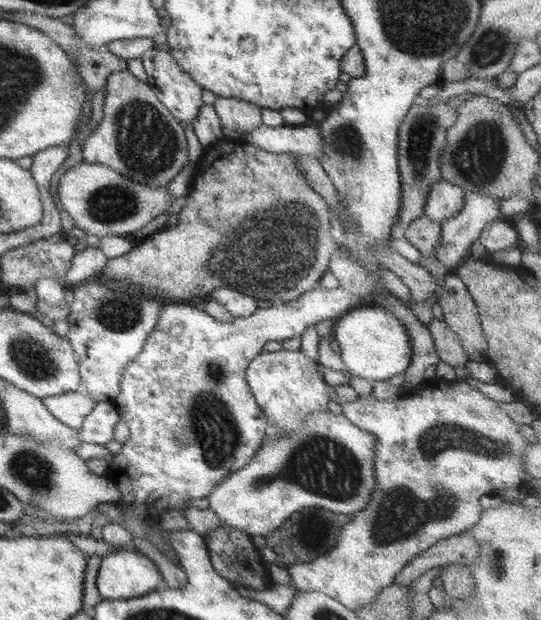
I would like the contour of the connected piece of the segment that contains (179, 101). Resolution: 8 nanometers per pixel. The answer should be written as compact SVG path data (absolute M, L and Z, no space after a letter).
M152 48L141 57L141 60L149 77L149 84L160 103L163 103L178 121L187 121L193 125L198 115L198 109L204 104L200 85L190 77L189 73L180 69L170 52Z

